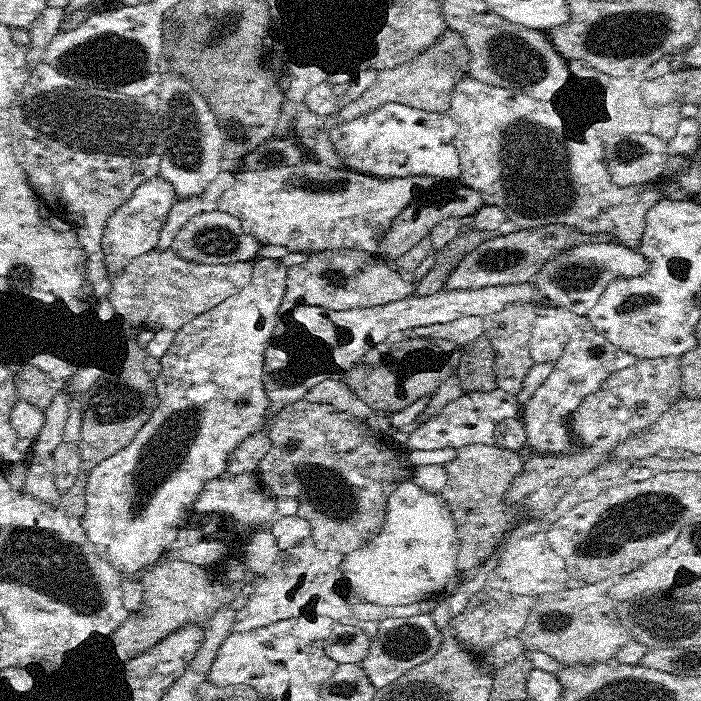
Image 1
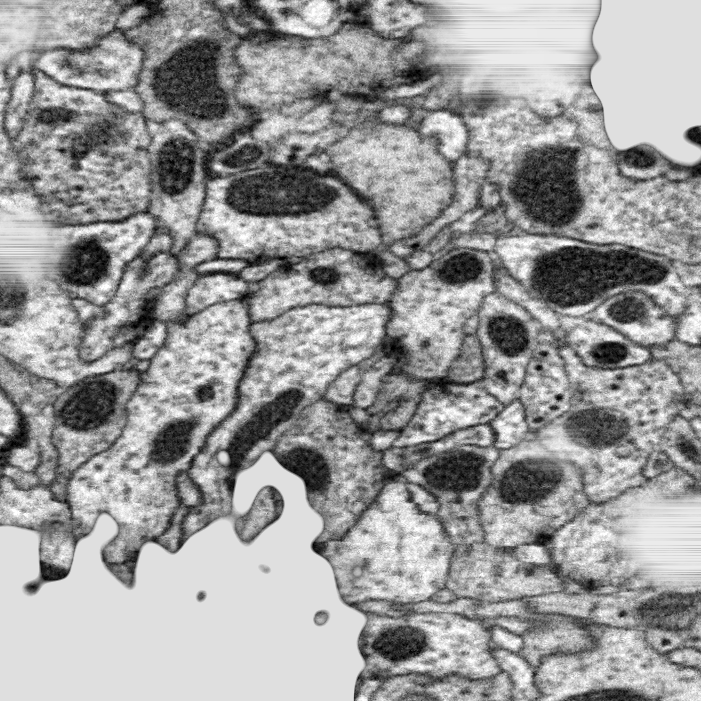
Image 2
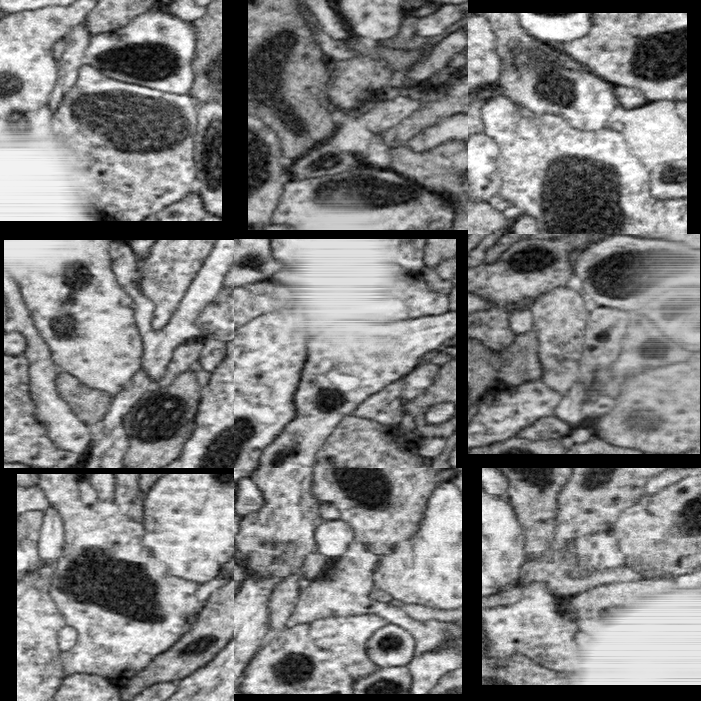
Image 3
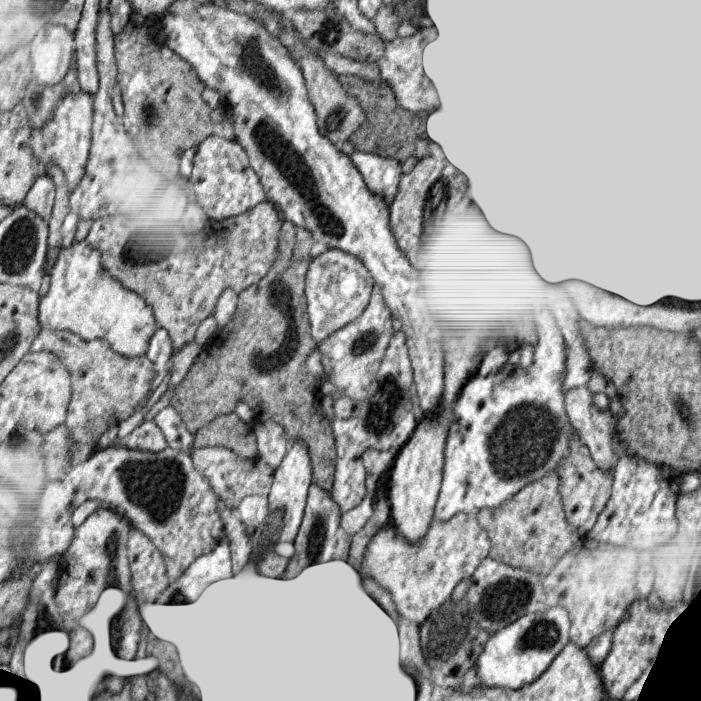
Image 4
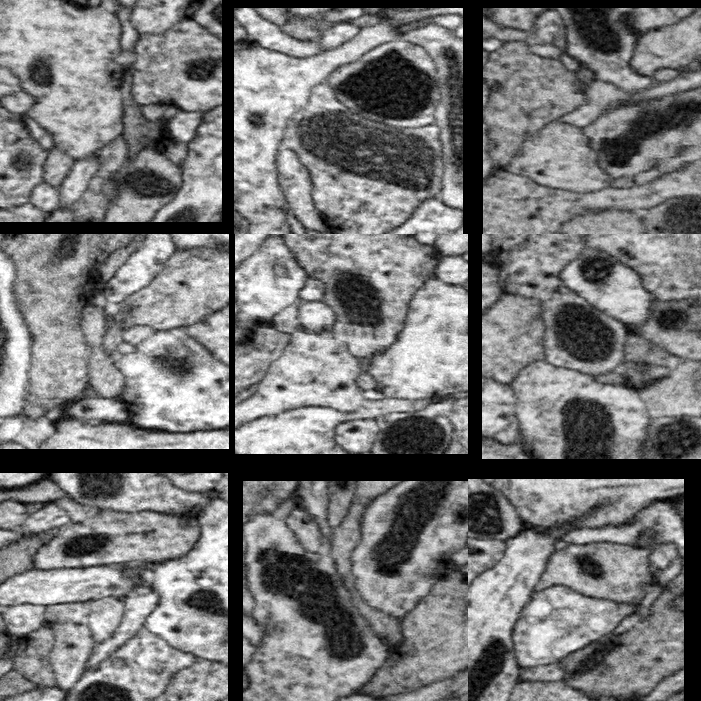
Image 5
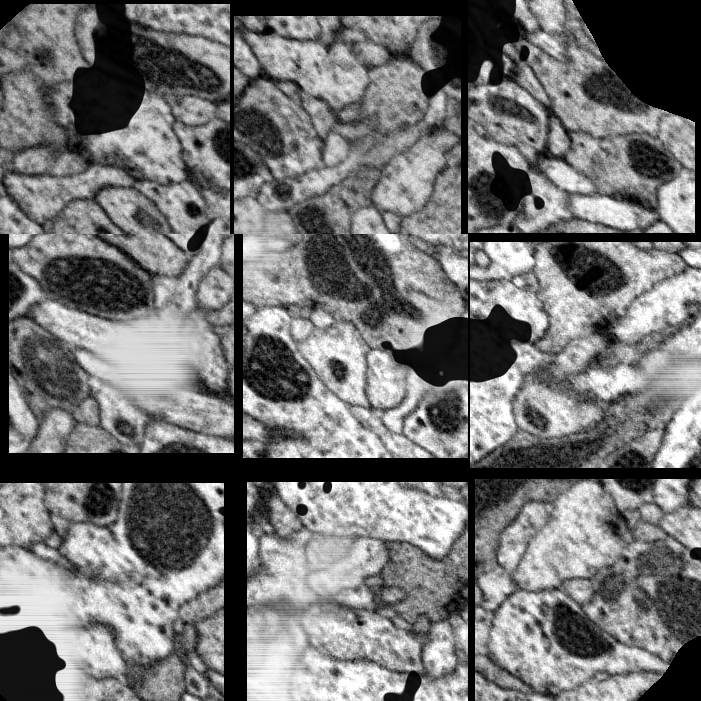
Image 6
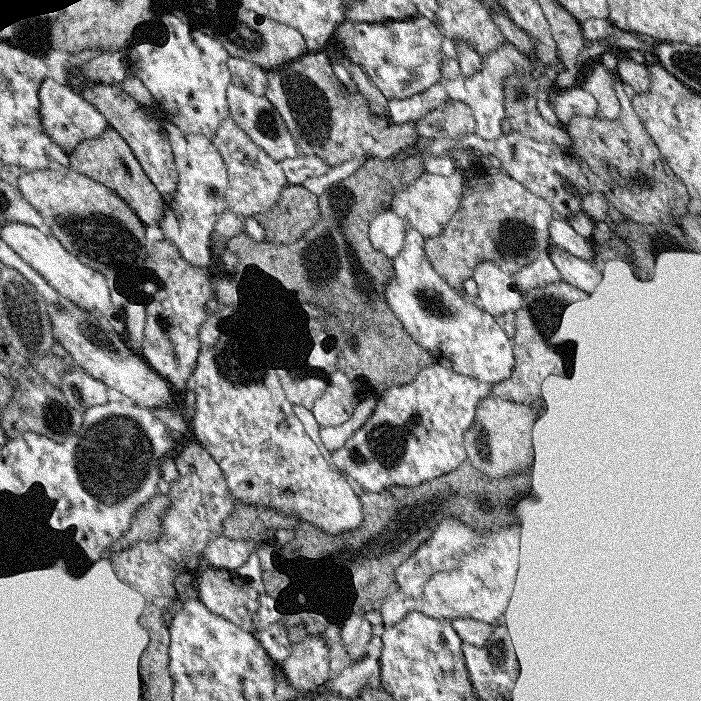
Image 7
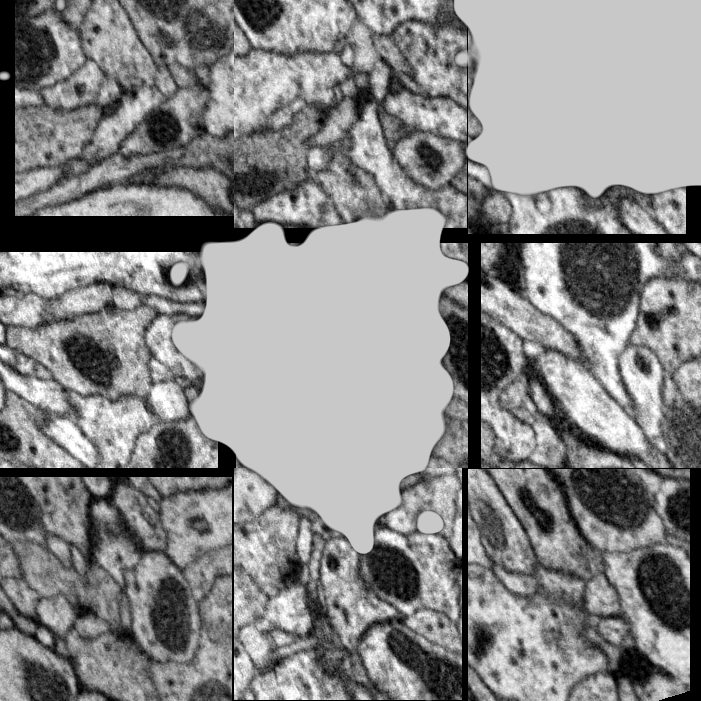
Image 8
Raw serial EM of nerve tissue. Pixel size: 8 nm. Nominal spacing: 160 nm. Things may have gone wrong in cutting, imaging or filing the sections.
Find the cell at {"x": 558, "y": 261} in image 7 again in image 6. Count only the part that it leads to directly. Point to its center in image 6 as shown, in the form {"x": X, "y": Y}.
{"x": 623, "y": 214}

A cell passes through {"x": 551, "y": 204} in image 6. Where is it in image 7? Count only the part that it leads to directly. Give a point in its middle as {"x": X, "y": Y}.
{"x": 541, "y": 270}

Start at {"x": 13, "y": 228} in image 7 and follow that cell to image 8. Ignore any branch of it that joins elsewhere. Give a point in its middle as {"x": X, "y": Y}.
{"x": 587, "y": 406}

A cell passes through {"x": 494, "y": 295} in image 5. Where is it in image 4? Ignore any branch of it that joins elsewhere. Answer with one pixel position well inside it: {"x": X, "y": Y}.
{"x": 584, "y": 490}

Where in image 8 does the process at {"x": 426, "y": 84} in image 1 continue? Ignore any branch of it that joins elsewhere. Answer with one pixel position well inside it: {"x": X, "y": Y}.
{"x": 675, "y": 321}

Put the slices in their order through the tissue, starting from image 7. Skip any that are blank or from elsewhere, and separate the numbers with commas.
7, 6, 8, 4, 5, 1, 3, 2

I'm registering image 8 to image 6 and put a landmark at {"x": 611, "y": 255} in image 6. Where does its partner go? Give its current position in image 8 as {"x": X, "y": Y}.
{"x": 81, "y": 376}

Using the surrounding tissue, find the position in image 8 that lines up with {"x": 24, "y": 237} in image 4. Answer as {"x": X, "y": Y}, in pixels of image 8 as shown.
{"x": 106, "y": 520}

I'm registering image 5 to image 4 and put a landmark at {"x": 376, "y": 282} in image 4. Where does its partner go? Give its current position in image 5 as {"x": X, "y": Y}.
{"x": 534, "y": 583}

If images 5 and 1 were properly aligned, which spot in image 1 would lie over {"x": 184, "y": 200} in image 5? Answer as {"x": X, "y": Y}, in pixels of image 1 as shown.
{"x": 172, "y": 418}

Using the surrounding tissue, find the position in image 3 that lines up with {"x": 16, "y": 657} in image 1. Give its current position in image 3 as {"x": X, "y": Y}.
{"x": 86, "y": 673}

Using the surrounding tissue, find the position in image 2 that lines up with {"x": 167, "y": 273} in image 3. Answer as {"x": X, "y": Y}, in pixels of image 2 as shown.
{"x": 111, "y": 258}

